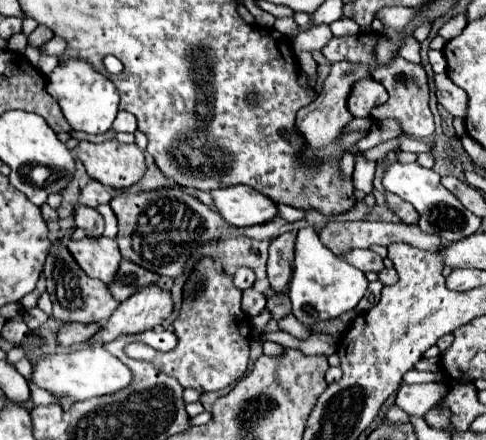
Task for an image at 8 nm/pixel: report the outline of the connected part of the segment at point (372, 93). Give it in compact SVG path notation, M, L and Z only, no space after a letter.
M359 79L353 83L347 107L349 113L355 117L369 117L369 111L377 105L383 105L387 101L387 91L381 83L375 79Z

